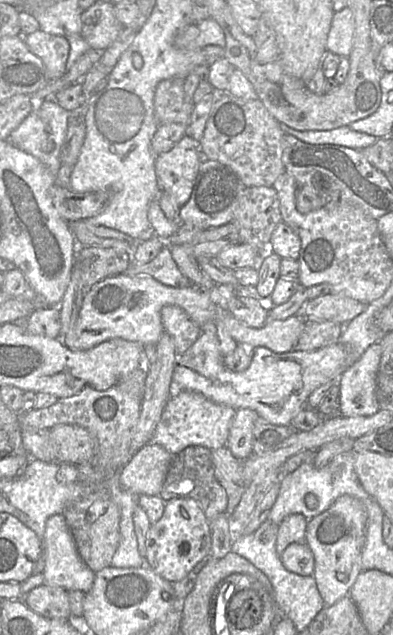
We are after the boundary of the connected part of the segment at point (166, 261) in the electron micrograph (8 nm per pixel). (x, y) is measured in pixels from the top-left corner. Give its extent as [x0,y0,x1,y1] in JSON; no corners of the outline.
[123,244,192,287]

